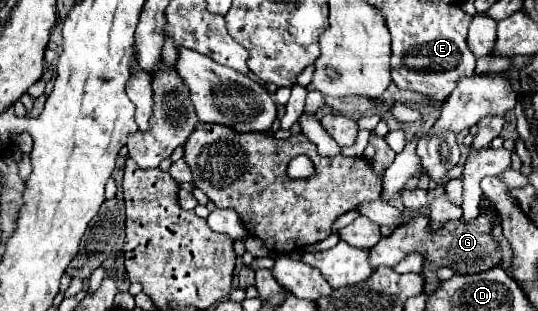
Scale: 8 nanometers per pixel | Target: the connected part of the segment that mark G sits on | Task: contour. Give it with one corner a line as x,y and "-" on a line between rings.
481,198
479,204
479,216
463,222
463,220
455,220
455,222
447,222
447,226
441,226
439,230
431,230
429,222
431,218
427,214
415,214
413,218
409,218
405,224
397,226
395,232
387,238
381,238
379,244
375,244
371,248
371,266
395,266
399,260
403,260
407,254
411,254
413,250
419,252
425,262
437,266
437,268
453,268
457,274
481,274
483,270
491,270
491,266
499,266
503,256
501,256
501,248
499,244
493,240
491,236
491,228
495,224
495,220
499,218
499,212
495,210
491,198

